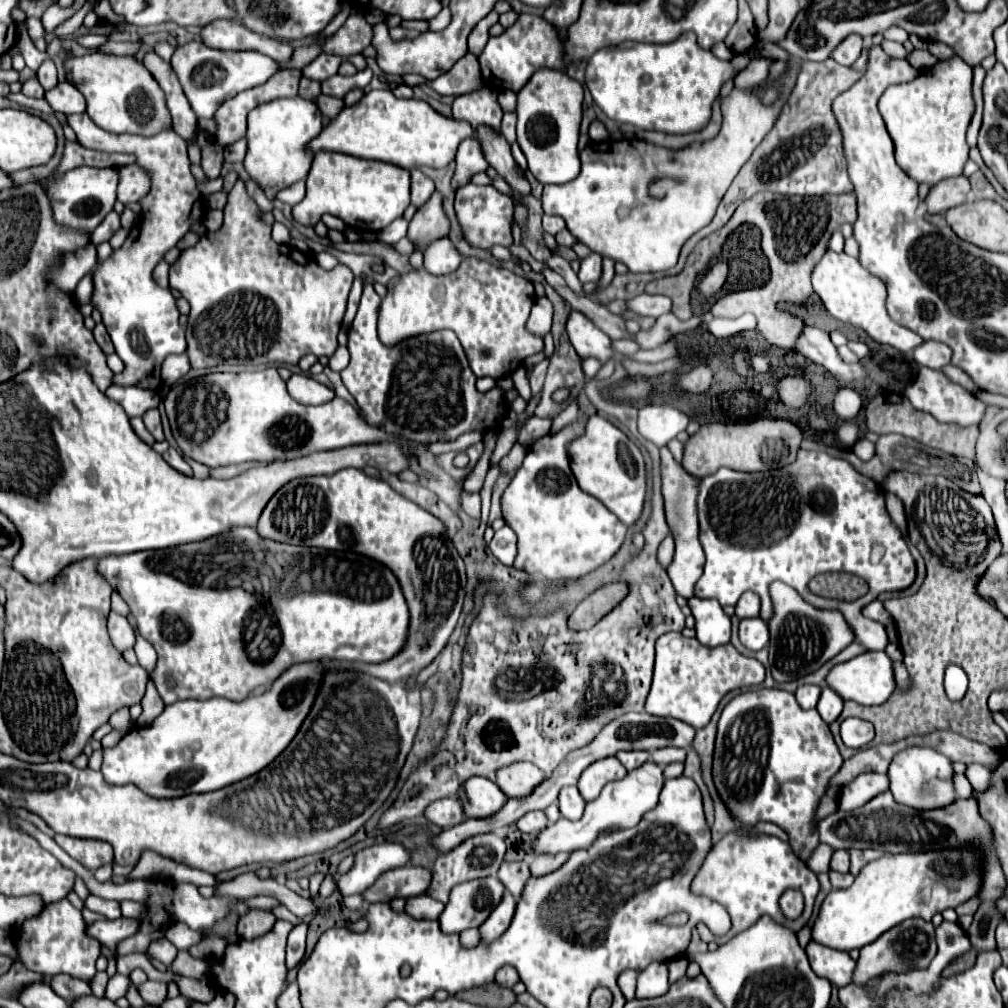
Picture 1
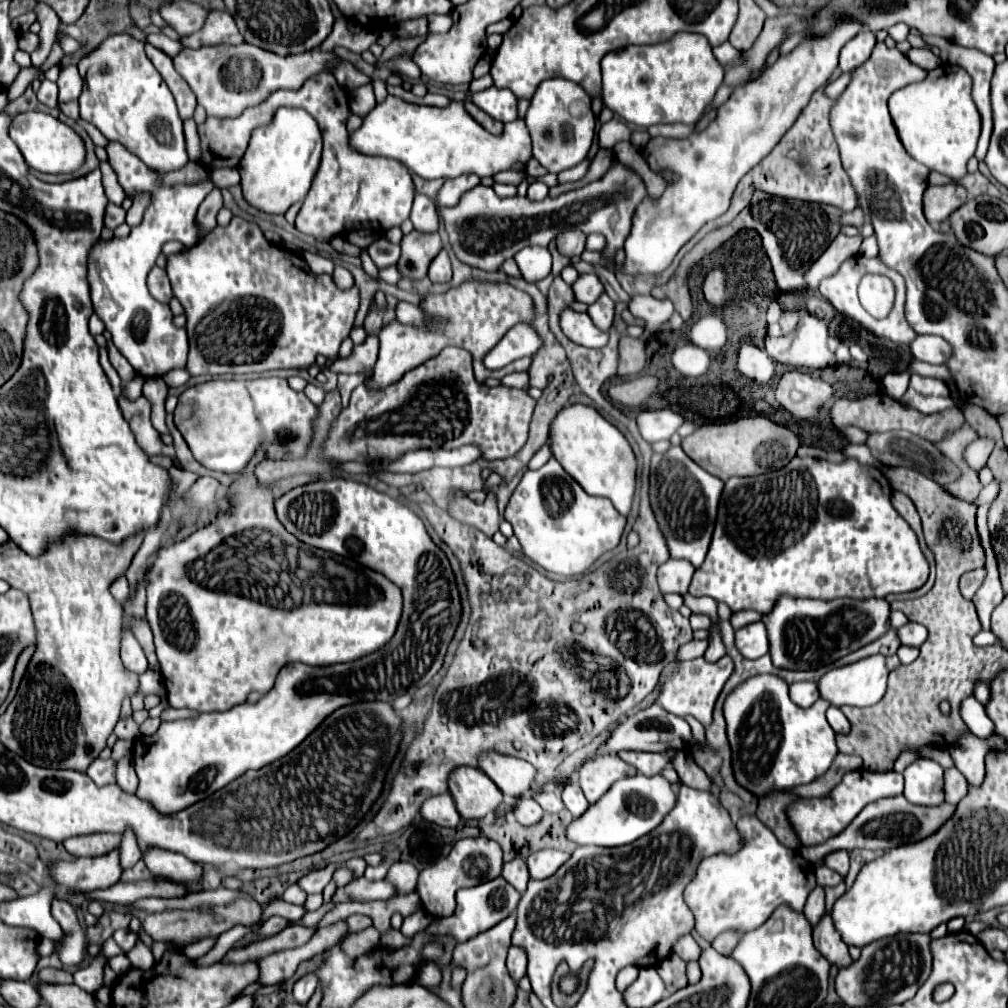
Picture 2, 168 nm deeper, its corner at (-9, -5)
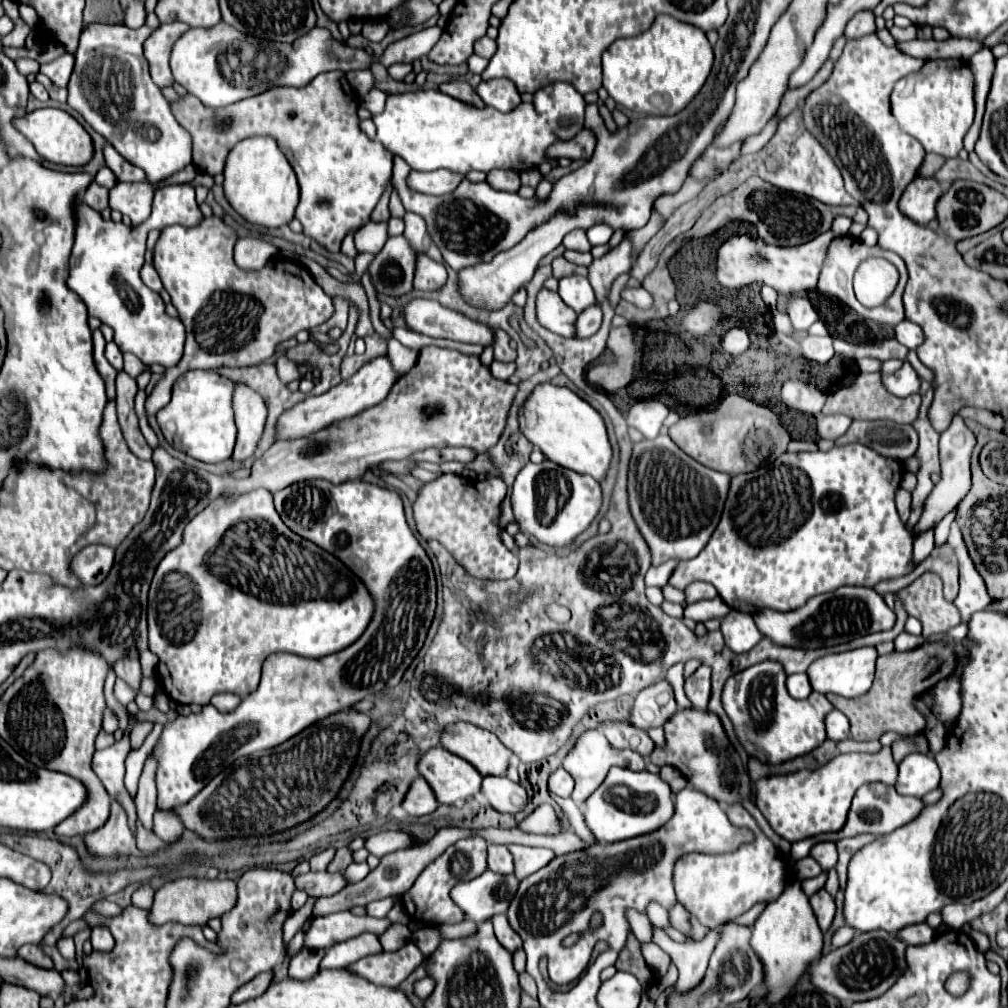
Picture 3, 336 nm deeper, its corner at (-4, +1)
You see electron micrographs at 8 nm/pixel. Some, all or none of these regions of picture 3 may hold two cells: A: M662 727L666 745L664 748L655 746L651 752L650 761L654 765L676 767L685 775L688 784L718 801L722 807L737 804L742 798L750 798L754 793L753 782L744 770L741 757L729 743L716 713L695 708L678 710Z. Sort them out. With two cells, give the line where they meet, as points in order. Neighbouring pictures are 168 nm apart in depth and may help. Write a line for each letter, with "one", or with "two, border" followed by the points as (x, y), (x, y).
A: one

